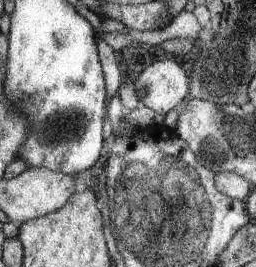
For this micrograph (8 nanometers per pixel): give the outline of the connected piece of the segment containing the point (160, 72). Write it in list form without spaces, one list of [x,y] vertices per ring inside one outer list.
[[[173,57],[146,67],[135,83],[141,105],[164,116],[173,107],[177,108],[189,91],[187,72],[173,61]]]

